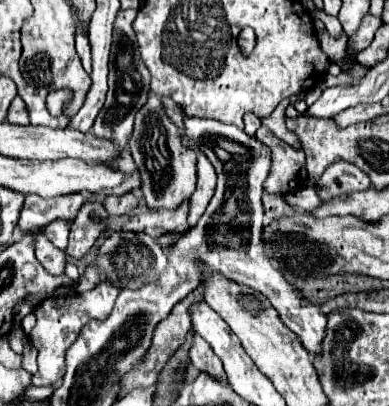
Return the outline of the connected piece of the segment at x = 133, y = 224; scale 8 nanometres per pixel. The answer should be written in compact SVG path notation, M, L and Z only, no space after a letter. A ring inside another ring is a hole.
M188 202L176 210L148 210L144 214L132 216L122 228L130 232L144 232L152 238L158 238L158 234L166 232L182 234L186 230L186 210Z

